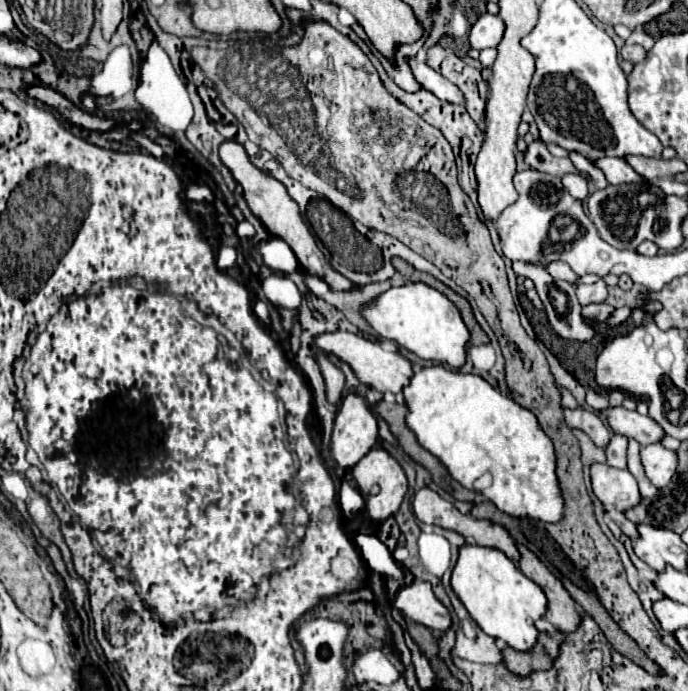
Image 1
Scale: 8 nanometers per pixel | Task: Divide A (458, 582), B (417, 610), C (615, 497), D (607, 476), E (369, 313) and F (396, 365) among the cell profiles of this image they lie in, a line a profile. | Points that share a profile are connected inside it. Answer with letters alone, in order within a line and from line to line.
A
B
C D
E
F

